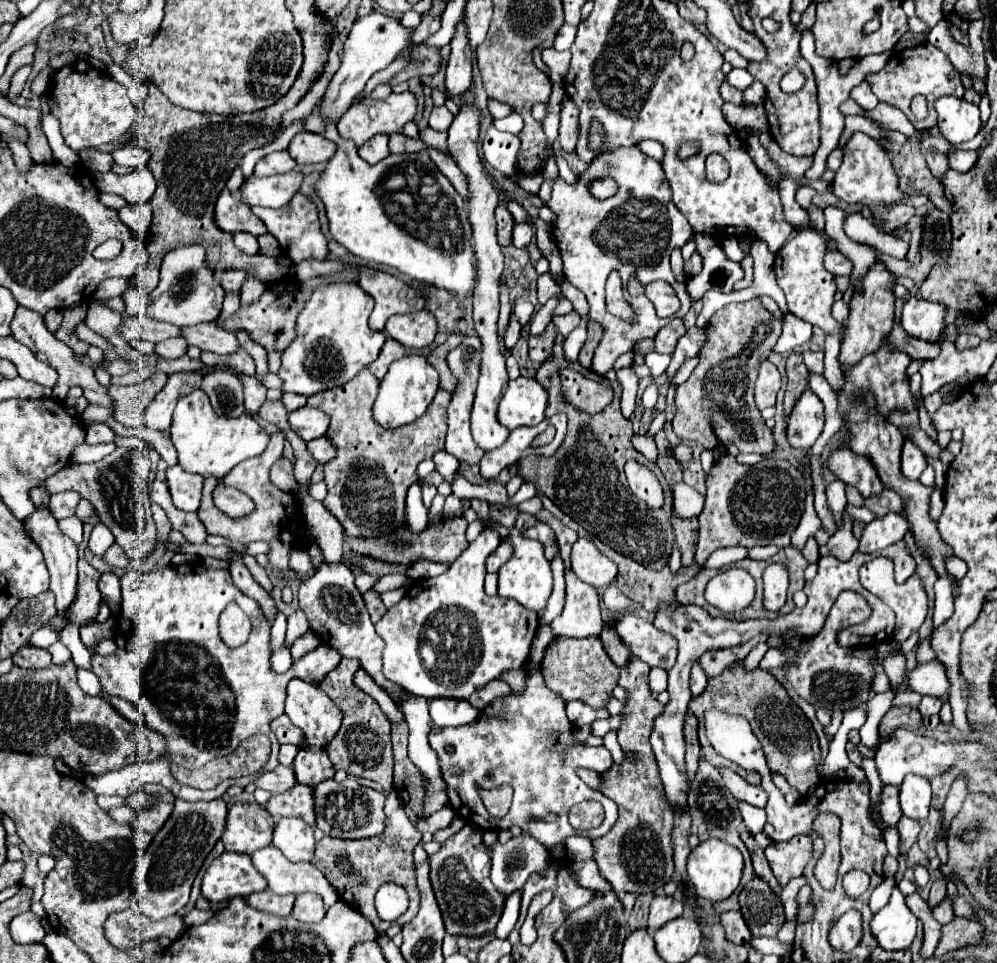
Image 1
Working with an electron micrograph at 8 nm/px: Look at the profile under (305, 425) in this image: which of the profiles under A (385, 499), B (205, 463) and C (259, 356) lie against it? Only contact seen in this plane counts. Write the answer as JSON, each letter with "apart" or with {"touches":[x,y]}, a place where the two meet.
{"A":{"touches":[324,413]},"B":"apart","C":"apart"}

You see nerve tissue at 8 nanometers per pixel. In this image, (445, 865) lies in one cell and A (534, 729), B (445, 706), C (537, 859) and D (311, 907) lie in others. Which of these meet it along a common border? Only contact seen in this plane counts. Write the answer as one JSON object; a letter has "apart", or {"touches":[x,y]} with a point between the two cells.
{"A":{"touches":[476,825]},"B":"apart","C":{"touches":[489,875]},"D":"apart"}

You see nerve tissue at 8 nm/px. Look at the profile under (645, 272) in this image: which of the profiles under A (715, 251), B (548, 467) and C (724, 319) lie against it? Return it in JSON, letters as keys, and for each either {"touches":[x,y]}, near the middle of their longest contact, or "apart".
{"A":{"touches":[687,294]},"B":{"touches":[597,372]},"C":"apart"}

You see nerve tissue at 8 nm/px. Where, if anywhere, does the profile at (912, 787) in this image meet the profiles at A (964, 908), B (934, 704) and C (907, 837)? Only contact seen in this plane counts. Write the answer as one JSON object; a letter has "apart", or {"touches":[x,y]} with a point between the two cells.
{"A":"apart","B":"apart","C":{"touches":[910,818]}}

